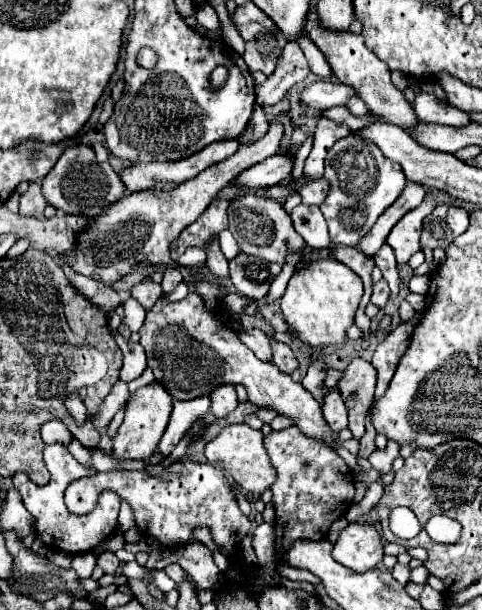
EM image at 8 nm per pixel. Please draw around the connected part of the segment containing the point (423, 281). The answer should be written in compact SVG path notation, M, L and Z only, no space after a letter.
M413 276L411 282L409 282L409 288L415 294L427 296L427 292L429 292L429 276Z

